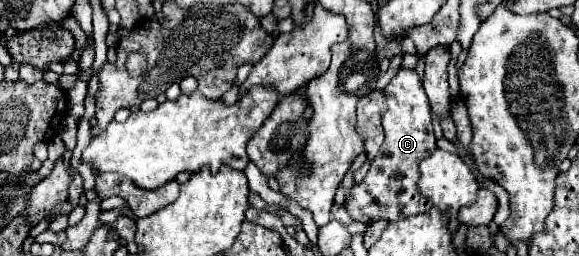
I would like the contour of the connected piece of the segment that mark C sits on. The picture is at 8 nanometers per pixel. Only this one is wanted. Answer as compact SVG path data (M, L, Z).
M400 68L400 72L386 86L386 104L388 108L382 116L382 126L386 134L384 144L380 146L378 156L372 160L366 178L360 184L352 184L352 188L346 192L344 208L354 222L396 222L400 218L424 214L432 208L432 202L418 192L418 164L436 150L436 138L432 130L428 96L416 70Z

